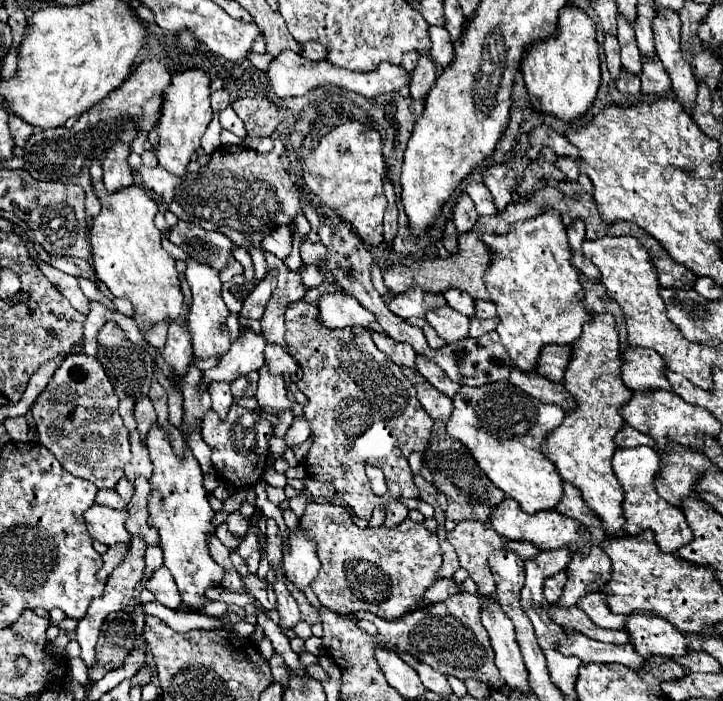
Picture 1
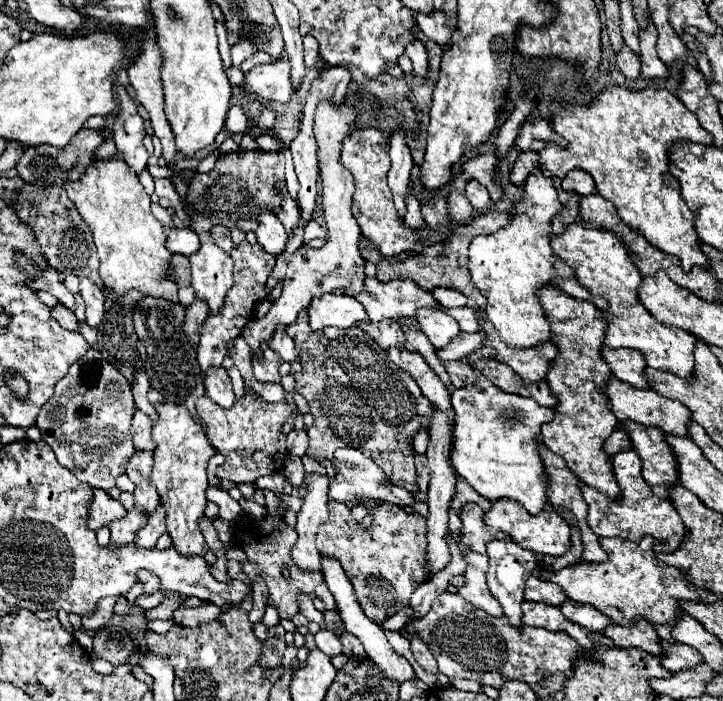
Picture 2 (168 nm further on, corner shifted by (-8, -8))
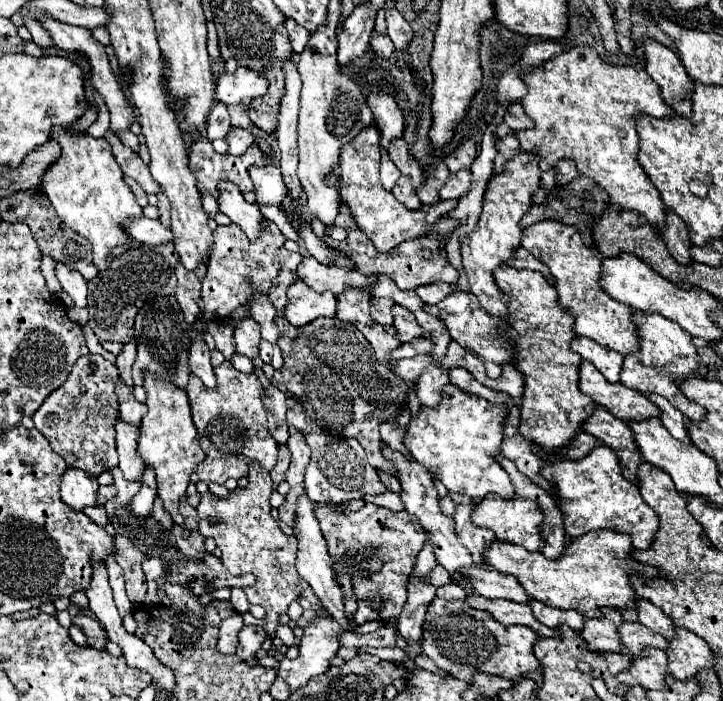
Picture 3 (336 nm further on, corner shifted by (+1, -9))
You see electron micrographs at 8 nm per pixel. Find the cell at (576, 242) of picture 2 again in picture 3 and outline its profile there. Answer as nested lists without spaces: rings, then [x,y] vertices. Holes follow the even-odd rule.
[[[551,219],[539,221],[523,231],[523,247],[549,267],[551,275],[555,277],[559,301],[563,303],[563,307],[567,307],[571,313],[575,313],[573,329],[579,335],[585,335],[621,355],[631,355],[641,349],[639,327],[633,321],[635,309],[611,299],[601,289],[601,285],[599,285],[599,281],[603,277],[601,257],[597,255],[595,249],[587,247],[581,241],[581,235],[575,231],[575,227],[563,225],[563,223],[551,221]]]

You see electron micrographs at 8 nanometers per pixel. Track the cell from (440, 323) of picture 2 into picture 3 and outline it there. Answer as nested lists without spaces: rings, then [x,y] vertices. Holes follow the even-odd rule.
[[[401,305],[395,307],[395,329],[399,333],[399,341],[401,343],[409,343],[413,339],[423,337],[423,329],[417,323],[415,315],[409,309],[401,307]]]

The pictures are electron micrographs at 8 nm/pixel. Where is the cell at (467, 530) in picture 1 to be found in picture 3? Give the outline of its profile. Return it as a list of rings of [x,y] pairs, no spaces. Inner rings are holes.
[[[447,493],[447,497],[445,499],[439,499],[439,505],[441,505],[441,511],[443,511],[443,515],[447,515],[447,517],[453,517],[453,513],[455,513],[455,509],[457,509],[457,505],[471,505],[473,503],[473,499],[467,499],[467,495],[455,495],[455,493]]]

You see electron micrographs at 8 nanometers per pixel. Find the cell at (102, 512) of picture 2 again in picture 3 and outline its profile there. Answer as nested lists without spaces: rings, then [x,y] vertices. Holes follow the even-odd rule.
[[[69,467],[63,475],[61,497],[71,509],[83,511],[85,507],[97,505],[97,489],[97,479],[91,479],[89,475],[83,475],[83,471],[75,471]]]

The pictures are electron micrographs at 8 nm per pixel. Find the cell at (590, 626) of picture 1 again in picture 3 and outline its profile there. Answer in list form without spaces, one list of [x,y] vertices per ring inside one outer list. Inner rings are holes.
[[[475,595],[467,601],[475,609],[483,609],[491,613],[503,625],[525,625],[525,627],[531,627],[539,637],[555,637],[555,639],[559,637],[557,629],[551,629],[533,617],[529,603],[515,603],[507,599],[487,599],[481,595]]]

